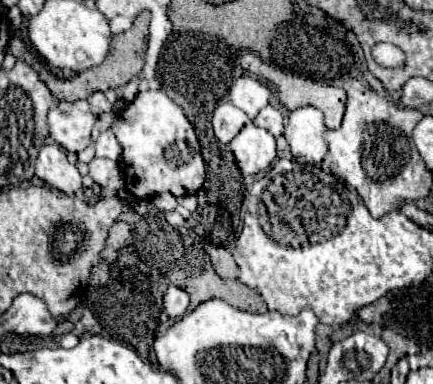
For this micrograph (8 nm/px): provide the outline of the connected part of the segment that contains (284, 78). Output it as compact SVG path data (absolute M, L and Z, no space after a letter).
M243 52L239 56L239 64L243 70L255 74L256 80L263 82L267 88L269 88L269 98L272 92L279 92L279 100L281 104L287 108L287 110L295 110L295 108L301 108L301 106L315 106L319 108L323 114L325 114L325 122L327 122L327 128L329 130L335 130L341 126L341 120L343 120L343 112L345 112L345 100L347 100L347 94L343 87L335 84L333 81L328 80L311 80L307 76L299 76L299 74L291 74L291 72L283 72L279 68L273 68L269 66L267 62L263 62L255 52Z

